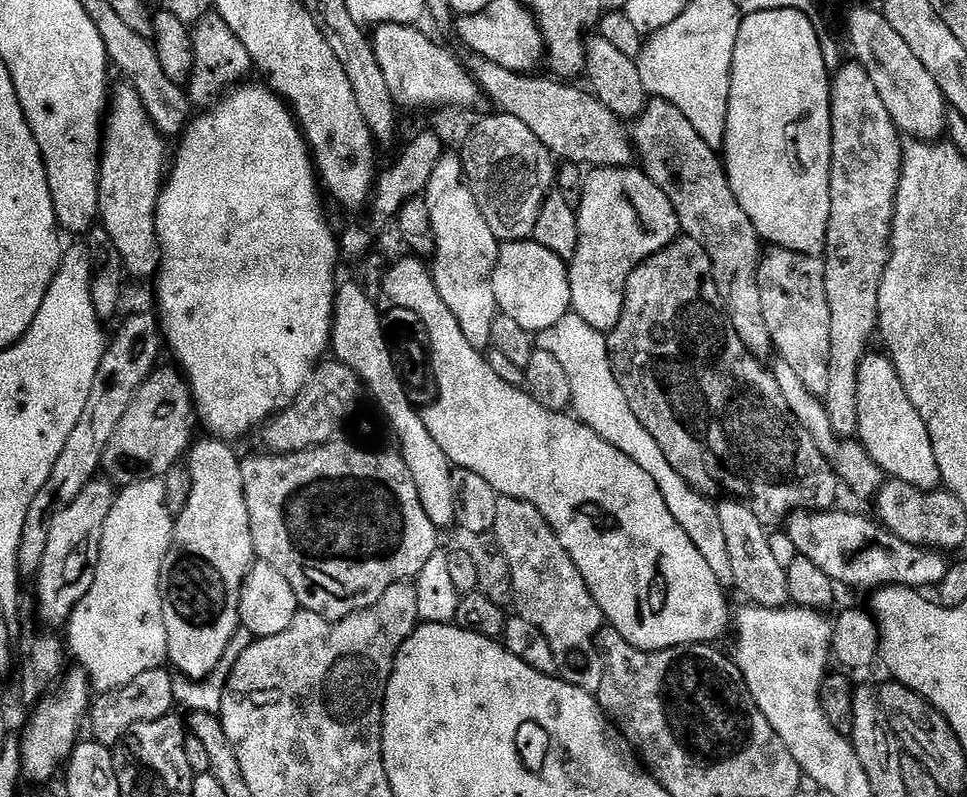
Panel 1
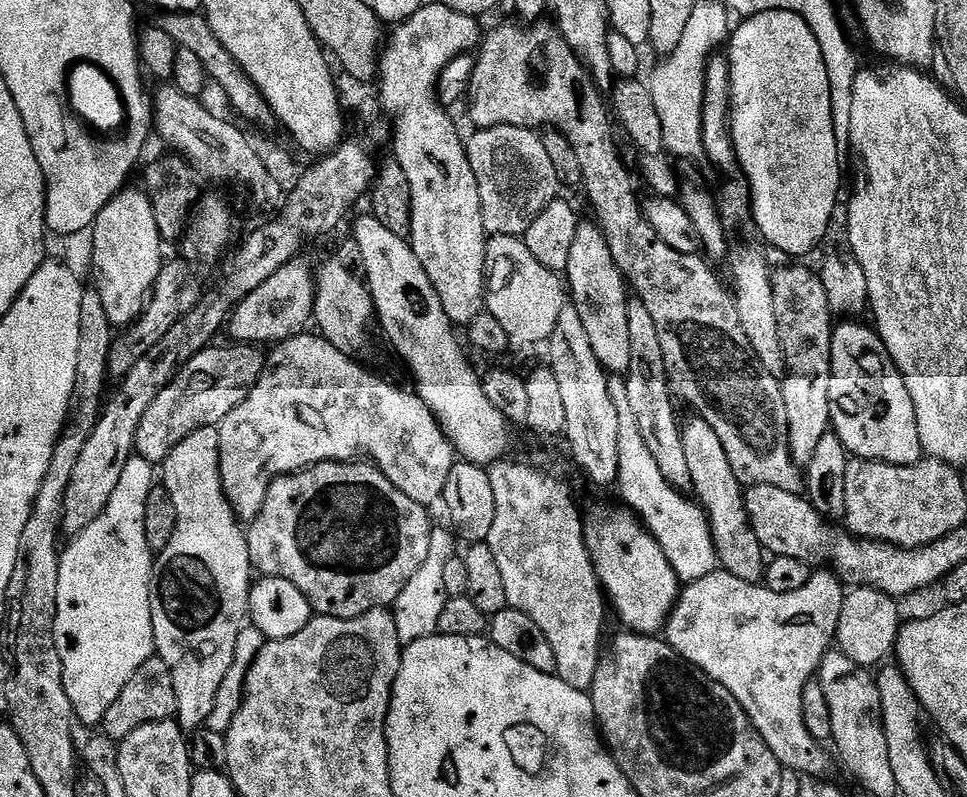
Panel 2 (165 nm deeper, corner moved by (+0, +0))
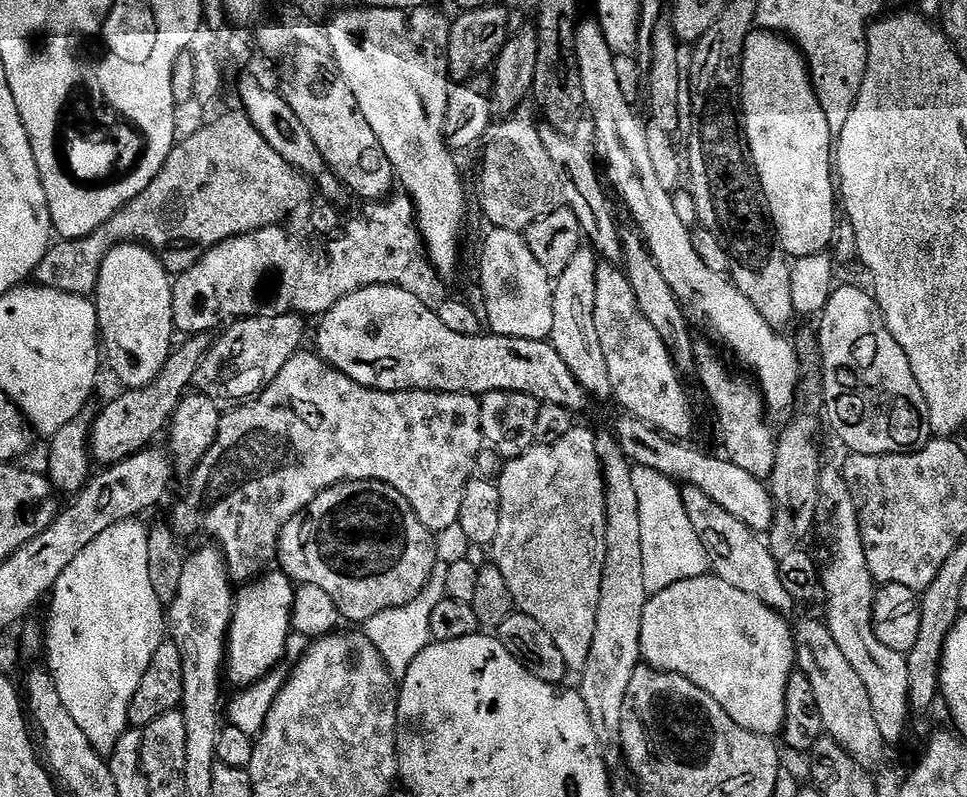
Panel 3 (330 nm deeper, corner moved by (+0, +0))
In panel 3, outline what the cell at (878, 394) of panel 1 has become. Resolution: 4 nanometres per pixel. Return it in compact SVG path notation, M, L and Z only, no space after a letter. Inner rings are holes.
M852 284L846 285L845 288L833 287L823 312L818 316L818 321L820 321L818 354L820 352L820 364L824 367L824 412L828 415L829 426L836 431L837 438L849 448L847 450L849 453L885 456L891 452L914 452L917 448L923 448L930 439L926 398L922 398L922 386L918 386L918 378L914 378L914 370L910 370L910 362L906 358L902 346L898 346L898 342L894 342L894 334L890 334L890 330L886 326L884 315L876 302L875 295L865 292L860 288L855 288Z

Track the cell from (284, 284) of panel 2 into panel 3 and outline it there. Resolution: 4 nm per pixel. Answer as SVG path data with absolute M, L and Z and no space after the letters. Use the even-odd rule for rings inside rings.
M192 334L185 340L188 341L181 348L180 345L173 347L166 366L150 386L121 391L117 400L110 401L100 413L95 413L90 451L97 465L111 466L138 454L155 441L152 439L160 431L161 435L171 425L177 406L193 387L202 358L214 343L213 337L208 334Z

